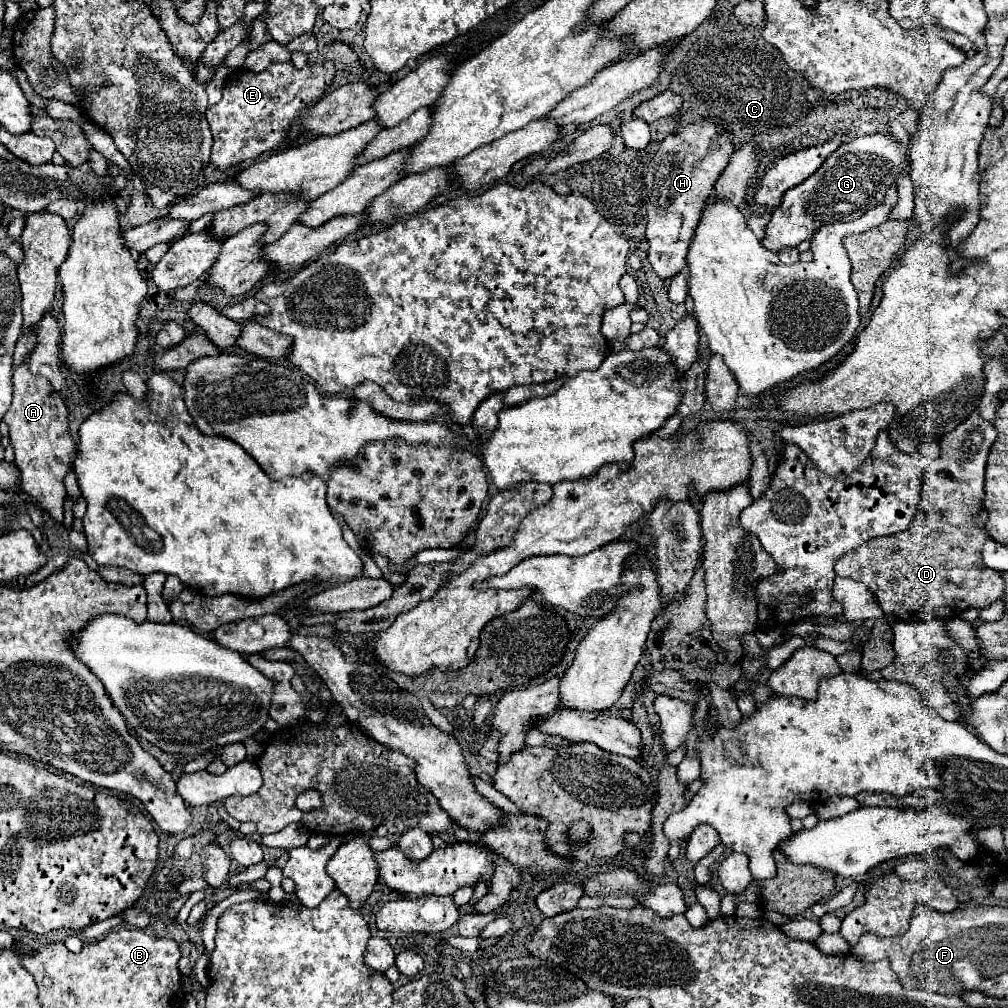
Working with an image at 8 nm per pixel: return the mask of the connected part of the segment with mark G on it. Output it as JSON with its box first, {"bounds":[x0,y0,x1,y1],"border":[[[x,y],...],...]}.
{"bounds":[763,133,909,251],"border":[[[875,133],[843,143],[809,179],[783,195],[779,209],[767,223],[763,245],[771,251],[779,251],[781,247],[797,247],[797,243],[809,239],[819,225],[855,221],[865,211],[883,203],[885,191],[897,183],[897,177],[901,171],[907,171],[909,165],[909,147],[903,147],[903,143],[893,135]]]}

